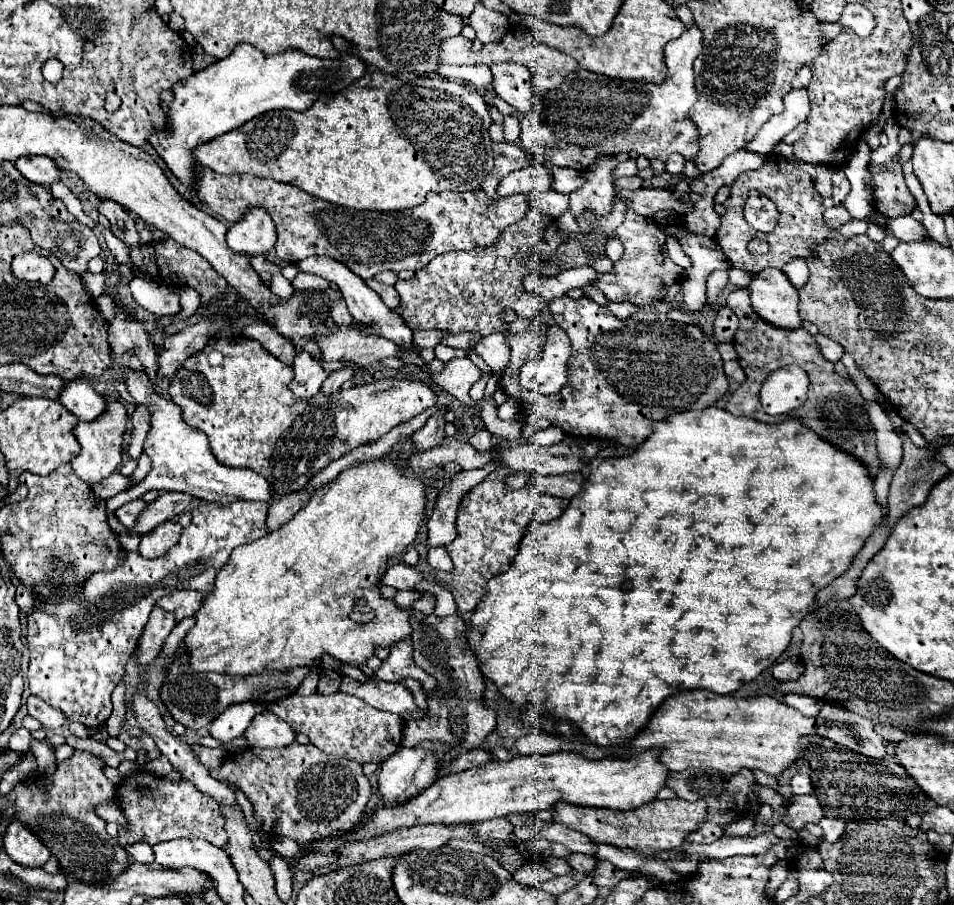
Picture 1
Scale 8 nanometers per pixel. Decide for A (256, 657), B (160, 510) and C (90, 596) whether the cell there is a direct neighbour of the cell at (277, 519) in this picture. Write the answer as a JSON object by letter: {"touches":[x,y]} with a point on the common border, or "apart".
{"A":{"touches":[293,515]},"B":"apart","C":{"touches":[266,518]}}

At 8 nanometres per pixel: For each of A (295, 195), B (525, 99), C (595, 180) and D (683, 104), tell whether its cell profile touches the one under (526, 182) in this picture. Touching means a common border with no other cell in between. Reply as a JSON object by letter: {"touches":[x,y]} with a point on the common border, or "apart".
{"A":{"touches":[515,194]},"B":"apart","C":"apart","D":{"touches":[539,165]}}

